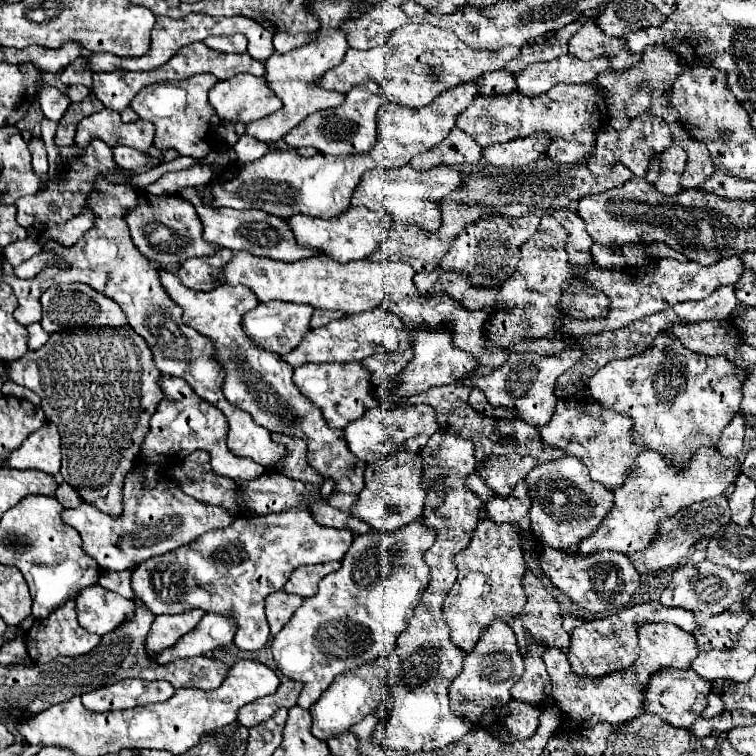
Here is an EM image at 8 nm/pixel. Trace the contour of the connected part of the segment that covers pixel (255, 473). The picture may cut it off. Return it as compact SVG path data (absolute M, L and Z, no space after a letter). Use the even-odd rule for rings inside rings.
M161 377L159 381L163 389L163 399L157 407L157 411L151 417L151 439L145 439L141 447L141 455L145 461L151 463L163 463L163 465L177 465L181 463L189 453L197 449L209 451L211 459L215 461L215 473L221 477L229 477L235 481L249 481L257 479L265 467L259 463L253 463L253 459L235 457L229 447L225 445L227 439L227 419L221 409L213 407L211 403L205 403L185 379L179 377Z

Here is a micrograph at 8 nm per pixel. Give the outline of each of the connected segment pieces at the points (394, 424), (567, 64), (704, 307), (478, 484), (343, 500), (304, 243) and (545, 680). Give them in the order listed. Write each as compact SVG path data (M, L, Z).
M405 405L405 407L395 407L395 409L367 409L365 415L349 423L343 429L343 433L345 433L349 449L361 461L373 463L399 451L409 437L417 437L417 435L431 437L437 429L439 427L435 423L435 411L431 405Z
M561 55L547 63L533 63L515 73L517 91L535 97L549 91L555 83L591 83L599 73L609 71L607 61L603 57L595 57L591 61L581 61L573 55Z
M719 287L707 299L677 303L673 310L682 321L699 323L707 319L727 319L735 305L737 299L733 295L733 287Z
M474 470L469 477L467 477L467 486L471 491L475 491L481 499L489 499L493 495L493 491L489 491L489 487L485 487L484 480L478 475L478 471Z
M331 495L331 497L329 497L329 505L337 507L337 509L341 509L341 511L349 511L349 507L353 505L355 499L357 499L355 495Z
M351 207L345 215L339 215L337 219L317 219L317 217L309 217L309 215L293 215L293 217L285 219L285 223L291 227L299 247L317 249L325 257L339 261L339 263L367 259L389 237L389 229L393 225L389 215L369 211L367 207Z
M533 641L527 645L527 653L523 655L525 673L523 677L511 687L511 697L517 701L525 701L529 705L545 707L555 705L557 701L551 695L551 679L545 669L545 663L541 659L545 651L545 645L541 641Z

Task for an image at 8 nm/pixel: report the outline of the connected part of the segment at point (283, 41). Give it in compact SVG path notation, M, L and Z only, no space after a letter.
M311 31L311 33L297 33L297 35L291 35L291 33L277 33L273 37L273 45L275 45L275 51L277 53L287 53L291 49L297 49L297 47L303 47L311 41L317 39L317 31Z

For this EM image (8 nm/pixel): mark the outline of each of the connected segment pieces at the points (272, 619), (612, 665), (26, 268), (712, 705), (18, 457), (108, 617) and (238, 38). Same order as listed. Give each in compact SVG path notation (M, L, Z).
M275 591L267 595L265 599L265 615L271 627L271 633L277 635L283 625L291 619L291 615L297 611L297 607L303 603L303 597L299 595L289 595L285 591Z
M621 615L593 617L585 621L581 627L573 629L571 645L567 649L567 657L571 661L573 671L587 677L599 677L599 675L629 667L637 659L637 653L639 653L637 629L639 625L635 621L627 621Z
M39 253L39 255L27 259L25 263L17 265L15 267L15 275L19 275L21 279L33 279L33 275L37 275L37 271L41 271L41 267L45 263L55 263L55 261L57 261L55 255L51 255L51 253Z
M709 693L709 697L707 697L707 707L705 707L705 711L701 713L701 717L709 719L709 717L719 715L721 711L723 711L723 703L721 703L719 693Z
M47 421L41 429L31 433L17 449L9 453L3 467L39 469L51 475L59 475L61 447L59 447L57 427Z
M101 585L85 587L77 595L77 621L91 633L111 633L131 615L135 615L135 601L119 597Z
M219 35L219 37L209 37L203 43L209 49L221 51L221 53L245 53L247 51L245 35Z

